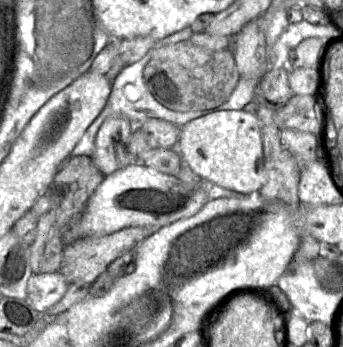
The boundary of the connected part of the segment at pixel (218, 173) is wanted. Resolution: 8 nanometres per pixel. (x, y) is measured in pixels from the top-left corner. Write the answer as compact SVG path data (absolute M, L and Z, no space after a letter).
M222 110L181 127L176 150L201 179L240 194L259 192L266 182L261 126L256 114Z

